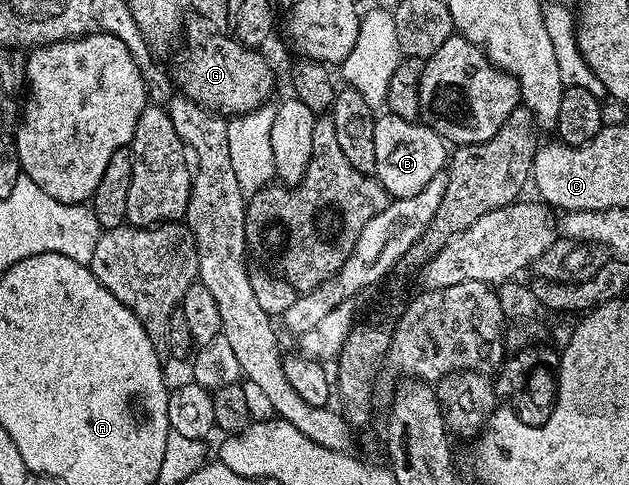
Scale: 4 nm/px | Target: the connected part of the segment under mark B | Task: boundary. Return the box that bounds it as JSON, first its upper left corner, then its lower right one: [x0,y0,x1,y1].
[375,113,446,199]

